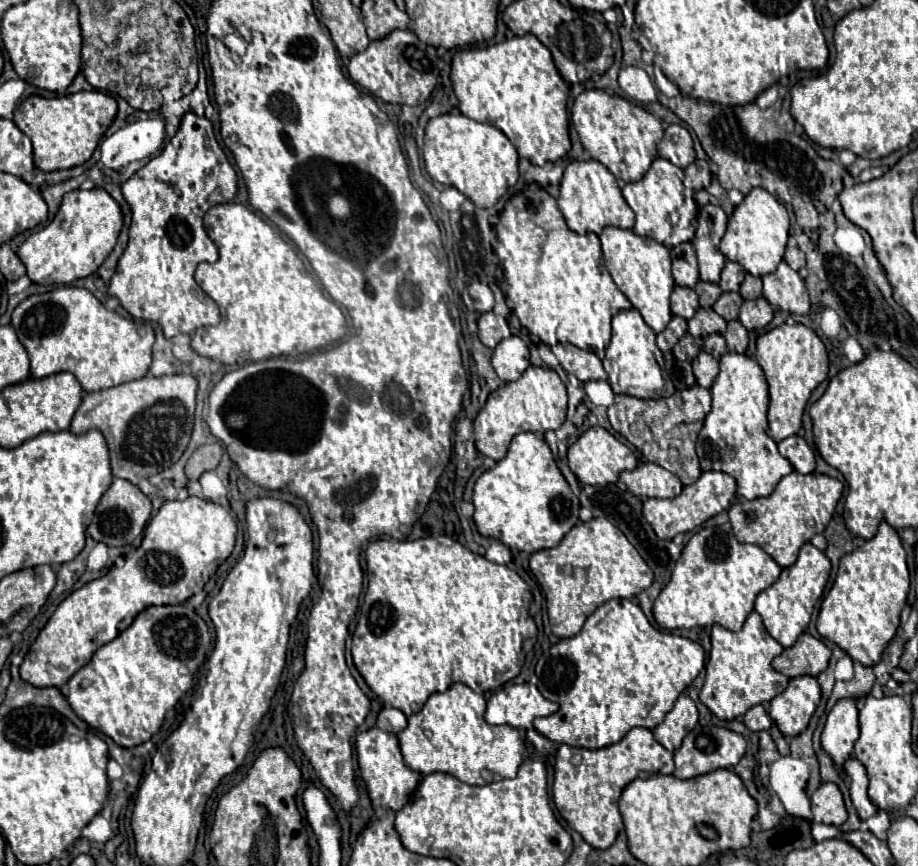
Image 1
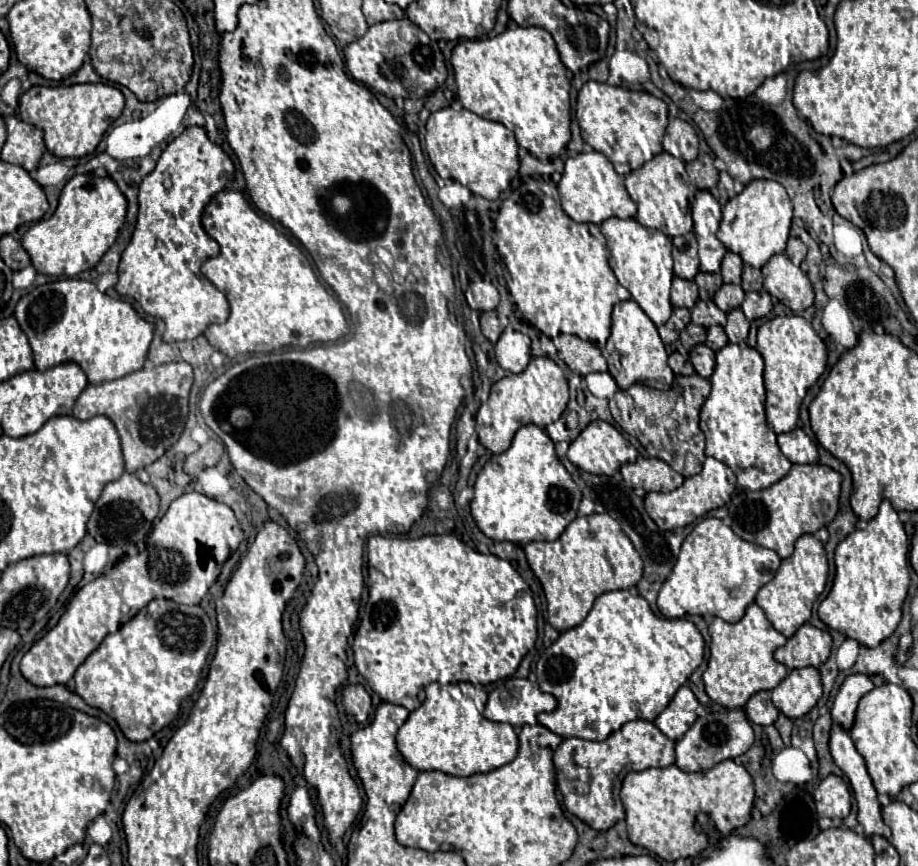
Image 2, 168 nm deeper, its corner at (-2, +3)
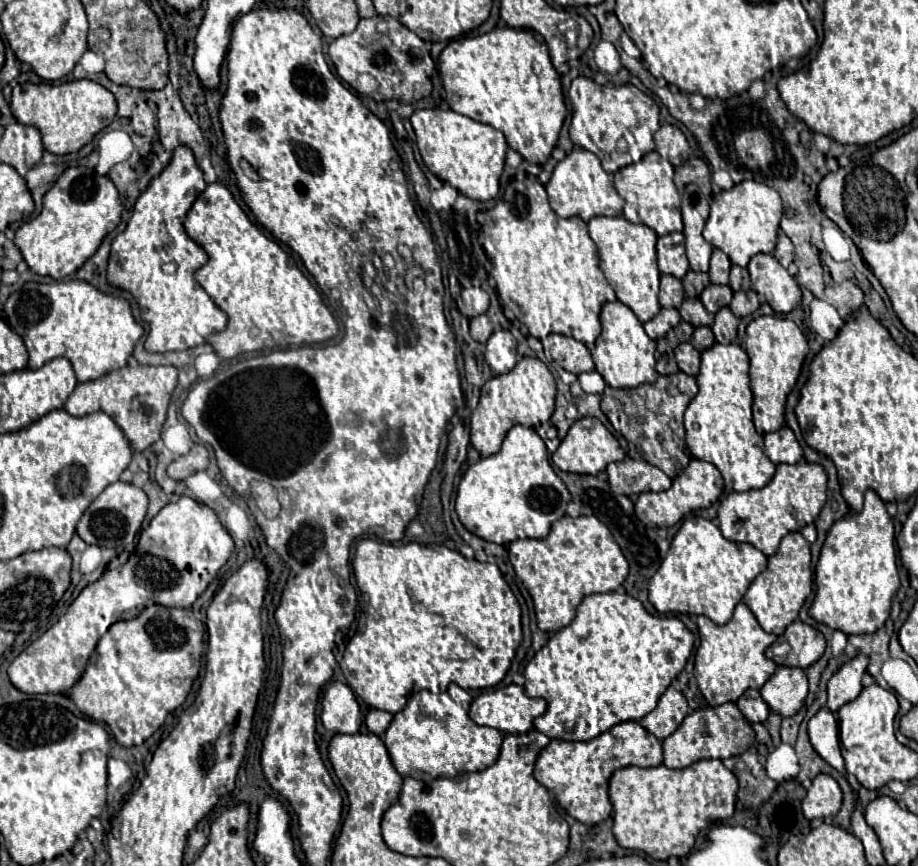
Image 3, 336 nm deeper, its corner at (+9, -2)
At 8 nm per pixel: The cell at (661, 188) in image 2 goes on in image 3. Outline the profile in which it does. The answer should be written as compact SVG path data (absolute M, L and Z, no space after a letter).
M647 153L639 163L631 163L615 173L615 189L625 199L625 219L649 225L657 235L683 231L681 196L673 182L675 168L659 153Z

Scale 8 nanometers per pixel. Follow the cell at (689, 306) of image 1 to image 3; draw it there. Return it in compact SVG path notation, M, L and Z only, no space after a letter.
M661 275L661 291L659 291L659 303L661 307L675 307L679 309L685 299L681 279L675 279L673 275Z

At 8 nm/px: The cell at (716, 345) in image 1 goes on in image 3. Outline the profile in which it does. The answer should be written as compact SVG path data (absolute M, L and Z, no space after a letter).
M695 327L695 333L691 335L691 341L689 341L697 351L705 351L707 347L711 347L715 343L715 337L713 337L713 331L711 327Z

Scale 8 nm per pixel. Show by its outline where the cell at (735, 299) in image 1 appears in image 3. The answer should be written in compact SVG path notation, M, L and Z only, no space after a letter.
M707 285L703 293L699 295L701 303L707 307L709 313L717 313L721 307L727 307L731 303L733 291L729 285Z

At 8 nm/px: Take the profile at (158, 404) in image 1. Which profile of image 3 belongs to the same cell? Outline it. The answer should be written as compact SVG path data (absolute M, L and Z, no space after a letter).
M137 365L137 367L121 367L111 371L99 379L77 383L73 393L65 403L65 411L83 417L93 413L95 409L105 411L113 417L113 421L123 429L131 447L135 451L147 449L161 437L161 425L167 415L171 393L177 385L177 369L175 367L151 367L151 365Z

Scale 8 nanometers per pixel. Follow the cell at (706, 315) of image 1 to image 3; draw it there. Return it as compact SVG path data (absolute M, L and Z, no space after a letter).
M685 299L683 305L679 307L679 313L681 313L681 319L691 323L693 327L699 327L699 325L711 327L713 323L713 315L703 307L699 299Z

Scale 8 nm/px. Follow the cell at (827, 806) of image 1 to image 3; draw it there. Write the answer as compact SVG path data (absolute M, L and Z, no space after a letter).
M817 775L803 799L803 815L807 819L829 819L837 815L841 801L839 783L831 775Z

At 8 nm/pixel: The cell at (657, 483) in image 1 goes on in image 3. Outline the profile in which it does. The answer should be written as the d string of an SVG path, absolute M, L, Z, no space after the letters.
M625 457L619 463L609 463L607 475L611 489L621 495L637 495L643 491L665 491L671 487L671 479L659 467L643 459Z

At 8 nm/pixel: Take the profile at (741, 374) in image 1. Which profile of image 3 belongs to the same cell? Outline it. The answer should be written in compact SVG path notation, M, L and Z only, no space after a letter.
M713 343L701 353L701 371L697 375L699 393L685 409L687 449L695 459L713 463L723 479L727 491L751 491L765 487L775 465L763 453L763 435L755 431L751 419L751 387L749 387L749 357L743 347L729 343Z

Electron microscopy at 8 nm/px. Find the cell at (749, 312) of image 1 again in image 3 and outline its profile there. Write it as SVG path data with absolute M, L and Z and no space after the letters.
M737 291L733 293L733 301L729 303L731 311L737 315L737 317L745 317L745 315L751 315L757 307L759 307L759 299L757 299L757 293L755 291Z

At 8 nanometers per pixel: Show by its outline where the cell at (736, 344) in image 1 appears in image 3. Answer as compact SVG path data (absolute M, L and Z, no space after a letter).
M723 307L715 313L715 323L713 323L713 333L715 333L715 339L717 343L733 343L737 339L737 323L739 319L731 313L729 307Z

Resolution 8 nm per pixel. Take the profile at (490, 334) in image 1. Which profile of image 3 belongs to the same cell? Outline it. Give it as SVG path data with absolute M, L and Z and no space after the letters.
M477 315L477 317L469 319L469 327L471 327L471 337L479 343L487 343L489 335L493 333L493 325L487 315Z

